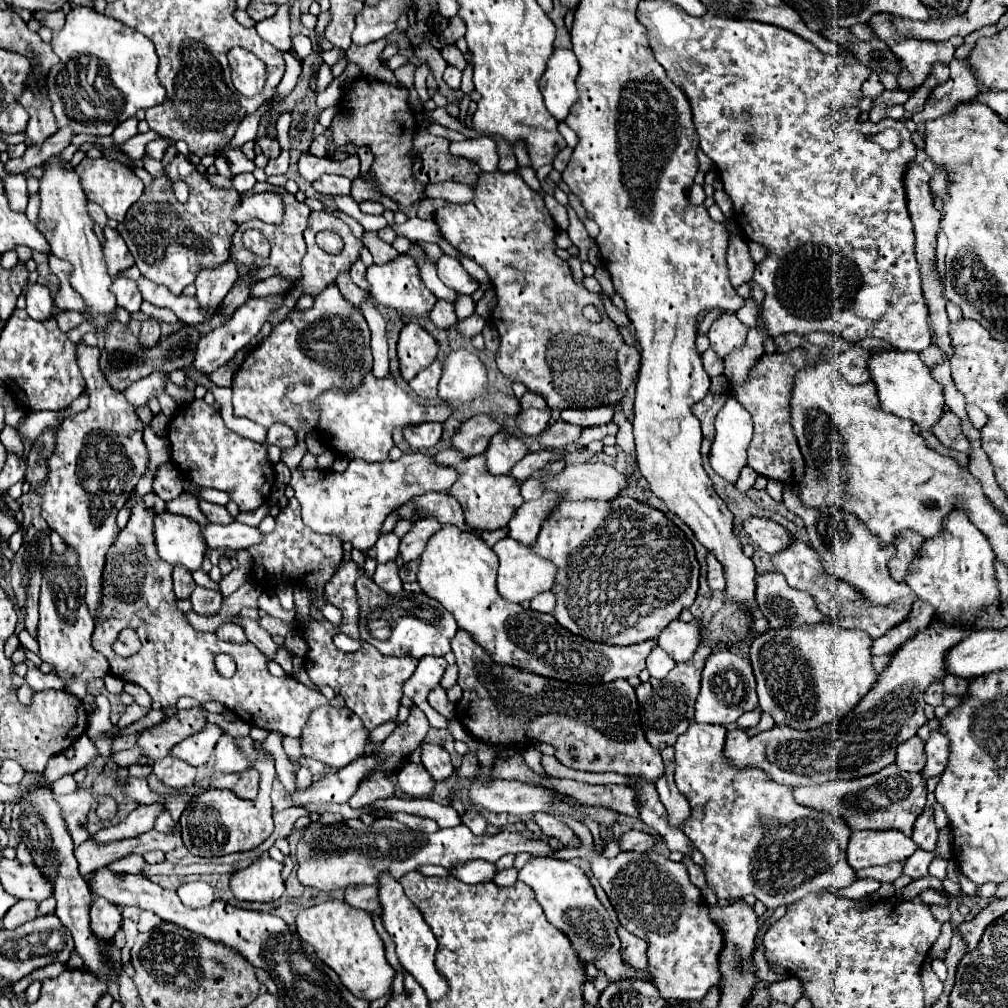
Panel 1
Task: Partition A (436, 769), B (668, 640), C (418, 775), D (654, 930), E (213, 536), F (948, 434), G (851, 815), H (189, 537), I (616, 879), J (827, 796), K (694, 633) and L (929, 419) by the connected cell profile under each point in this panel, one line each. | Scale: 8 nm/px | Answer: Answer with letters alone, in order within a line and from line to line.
A
B K
C
D I
E
F
G J
H
L

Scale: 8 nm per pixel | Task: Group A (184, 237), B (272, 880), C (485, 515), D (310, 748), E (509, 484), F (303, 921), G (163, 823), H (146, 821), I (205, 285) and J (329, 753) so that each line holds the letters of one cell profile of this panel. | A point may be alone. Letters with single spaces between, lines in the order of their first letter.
A
B
C E
D J
F
G
H
I

